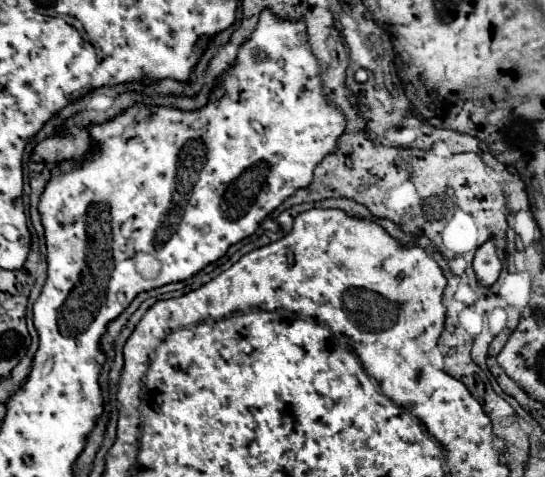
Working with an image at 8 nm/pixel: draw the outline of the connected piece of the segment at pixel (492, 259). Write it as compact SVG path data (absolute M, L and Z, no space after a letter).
M490 237L486 239L478 249L476 249L476 255L474 255L474 261L472 261L472 267L476 271L476 277L480 281L480 285L484 287L490 287L496 283L500 271L502 271L502 261L496 253L496 237Z

